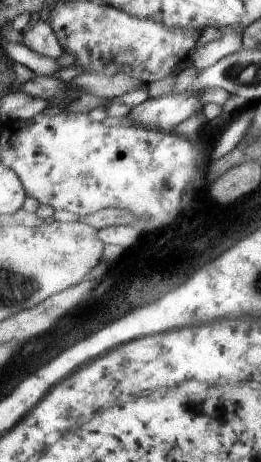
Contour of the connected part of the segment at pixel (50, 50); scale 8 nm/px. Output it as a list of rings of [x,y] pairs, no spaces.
[[[39,19],[32,25],[26,25],[18,32],[21,36],[22,46],[39,55],[57,59],[63,53],[52,27],[44,19]]]

